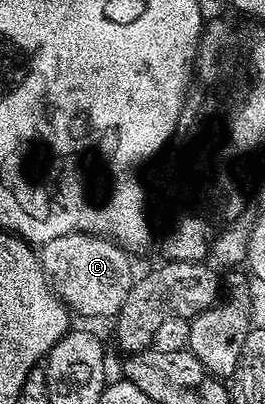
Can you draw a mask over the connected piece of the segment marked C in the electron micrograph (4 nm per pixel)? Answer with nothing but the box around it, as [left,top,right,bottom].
[40,234,135,319]

